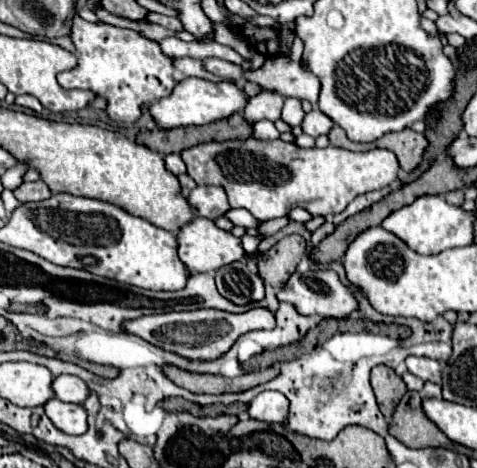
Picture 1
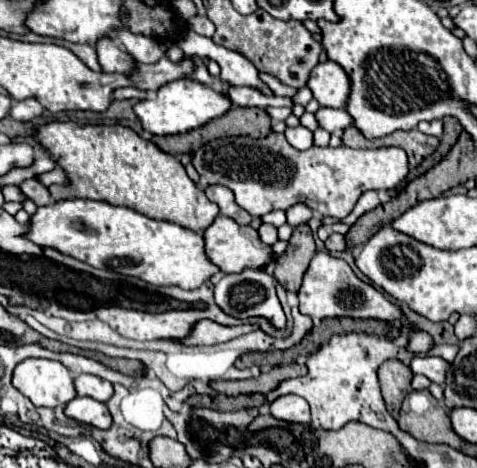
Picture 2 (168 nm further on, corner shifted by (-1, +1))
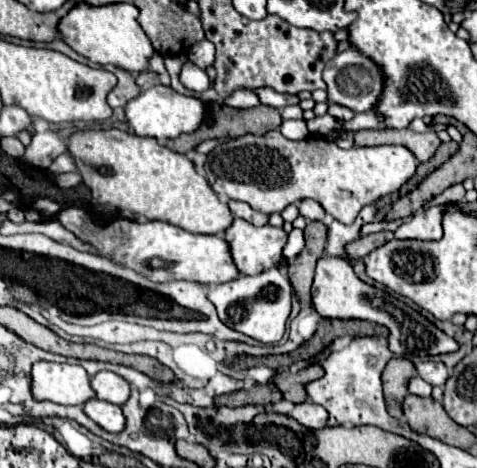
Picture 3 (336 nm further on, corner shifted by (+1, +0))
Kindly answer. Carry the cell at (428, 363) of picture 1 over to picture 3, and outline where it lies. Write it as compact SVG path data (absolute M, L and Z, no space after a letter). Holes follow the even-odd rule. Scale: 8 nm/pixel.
M425 360L425 362L419 362L415 364L417 368L417 374L429 382L431 386L443 386L445 380L449 378L449 372L447 372L447 366L443 362L433 362L433 360Z

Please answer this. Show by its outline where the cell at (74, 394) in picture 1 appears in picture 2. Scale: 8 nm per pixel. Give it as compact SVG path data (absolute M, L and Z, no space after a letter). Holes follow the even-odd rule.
M79 375L75 377L75 389L77 395L87 395L97 401L109 401L113 395L113 385L97 375Z

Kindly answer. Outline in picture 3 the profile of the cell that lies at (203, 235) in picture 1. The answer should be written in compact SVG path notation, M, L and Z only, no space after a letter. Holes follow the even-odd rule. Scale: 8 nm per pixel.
M235 218L225 230L225 242L229 244L231 258L241 274L259 274L281 262L281 250L287 242L287 234L283 228L257 228Z

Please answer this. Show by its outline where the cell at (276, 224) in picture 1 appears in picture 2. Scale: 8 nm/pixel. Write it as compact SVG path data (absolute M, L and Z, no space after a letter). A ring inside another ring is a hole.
M295 203L295 205L291 205L291 209L287 209L287 223L291 227L307 223L311 217L313 217L313 211L303 203Z

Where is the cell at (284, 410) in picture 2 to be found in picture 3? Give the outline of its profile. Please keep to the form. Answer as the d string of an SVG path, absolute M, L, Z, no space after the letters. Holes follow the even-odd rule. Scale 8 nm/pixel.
M299 402L295 404L295 408L291 410L289 414L291 418L295 418L299 424L303 424L305 428L311 428L311 430L317 430L317 428L323 428L327 422L327 414L325 414L325 408L313 404L313 402Z

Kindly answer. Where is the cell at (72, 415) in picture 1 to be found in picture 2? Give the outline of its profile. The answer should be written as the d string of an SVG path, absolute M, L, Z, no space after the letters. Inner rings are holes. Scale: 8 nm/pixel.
M75 397L73 401L69 401L69 405L65 407L65 415L97 429L109 429L113 423L107 405L91 397Z

